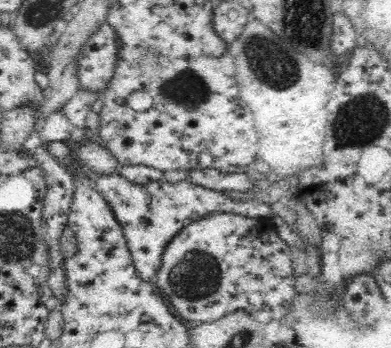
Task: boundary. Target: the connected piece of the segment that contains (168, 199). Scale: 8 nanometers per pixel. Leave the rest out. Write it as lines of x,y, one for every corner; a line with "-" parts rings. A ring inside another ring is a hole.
89,174
89,184
98,191
102,198
110,204
110,209
116,217
127,238
127,245
131,252
134,266
142,280
156,282
156,270
160,268
161,256
166,244
178,234
182,228
191,222
208,214
230,212
247,217
269,217
273,219
270,206
262,199
232,200
220,191
207,189
193,183
184,175
178,181
170,184
165,178
156,182
133,183
122,175

